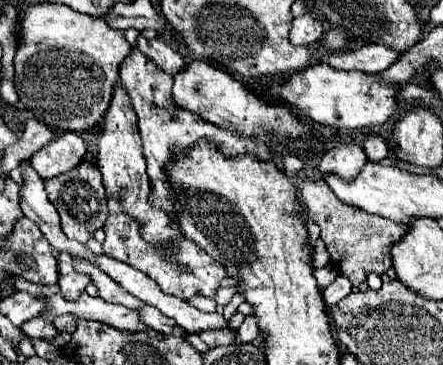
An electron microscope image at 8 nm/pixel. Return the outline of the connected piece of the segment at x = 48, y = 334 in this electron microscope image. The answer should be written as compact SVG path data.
M43 318L29 320L27 324L21 326L21 330L27 336L31 336L31 338L43 338L43 340L51 340L51 338L55 338L59 334L59 330L55 328L55 324L49 322L49 320L43 320Z

